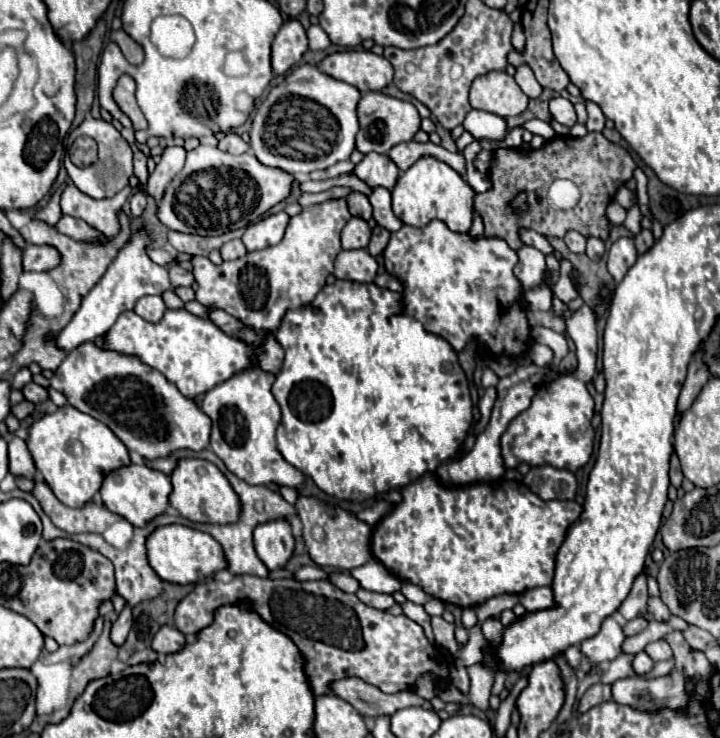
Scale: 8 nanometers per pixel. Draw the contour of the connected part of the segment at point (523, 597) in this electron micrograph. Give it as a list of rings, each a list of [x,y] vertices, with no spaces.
[[[545,586],[545,588],[533,588],[529,592],[523,592],[523,594],[519,594],[519,600],[525,606],[525,610],[529,610],[529,612],[549,610],[549,608],[557,606],[553,590],[549,586]]]

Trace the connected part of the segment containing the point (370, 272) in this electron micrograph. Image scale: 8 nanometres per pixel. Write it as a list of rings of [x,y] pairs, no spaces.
[[[343,250],[335,260],[335,278],[355,280],[355,282],[373,282],[377,274],[377,262],[369,256],[367,250]]]

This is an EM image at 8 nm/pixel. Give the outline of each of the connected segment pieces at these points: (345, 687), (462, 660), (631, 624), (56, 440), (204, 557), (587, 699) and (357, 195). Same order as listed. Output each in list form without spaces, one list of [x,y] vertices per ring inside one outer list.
[[[339,680],[337,684],[333,684],[333,692],[339,698],[353,704],[353,708],[357,708],[357,712],[361,712],[363,718],[391,716],[401,708],[421,706],[423,702],[423,698],[417,696],[413,690],[405,690],[389,696],[383,694],[379,688],[365,684],[363,680]]]
[[[479,624],[475,628],[469,630],[469,642],[465,648],[459,648],[459,652],[455,654],[455,662],[457,664],[465,664],[467,668],[473,664],[483,664],[485,656],[483,656],[483,636],[479,632]]]
[[[641,616],[641,618],[637,618],[637,620],[629,620],[629,622],[625,624],[623,632],[625,632],[625,636],[637,636],[637,634],[643,632],[645,628],[647,628],[647,620]]]
[[[69,404],[57,408],[51,414],[43,414],[31,424],[27,448],[53,494],[71,508],[79,508],[93,498],[93,494],[101,486],[101,476],[105,476],[105,472],[131,462],[125,444],[103,422],[79,412]]]
[[[167,524],[155,528],[147,536],[147,560],[155,574],[173,584],[197,584],[213,576],[215,570],[225,568],[225,556],[221,556],[221,546],[201,530],[193,530],[183,524]]]
[[[595,684],[581,698],[579,712],[587,712],[589,708],[593,708],[593,706],[597,706],[601,702],[609,702],[609,700],[611,700],[611,684]]]
[[[351,192],[351,194],[347,196],[347,204],[349,204],[351,216],[359,216],[359,218],[363,218],[363,220],[367,220],[367,222],[371,220],[373,208],[371,208],[371,204],[369,204],[369,200],[367,200],[365,194],[361,194],[361,192]]]

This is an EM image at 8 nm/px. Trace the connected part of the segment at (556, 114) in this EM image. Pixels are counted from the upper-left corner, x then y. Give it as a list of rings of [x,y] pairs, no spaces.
[[[553,98],[551,102],[549,102],[549,112],[551,112],[551,116],[559,122],[559,124],[563,124],[563,126],[567,126],[567,128],[571,128],[575,122],[577,122],[577,114],[575,114],[575,108],[573,108],[573,104],[567,100],[567,98]]]

